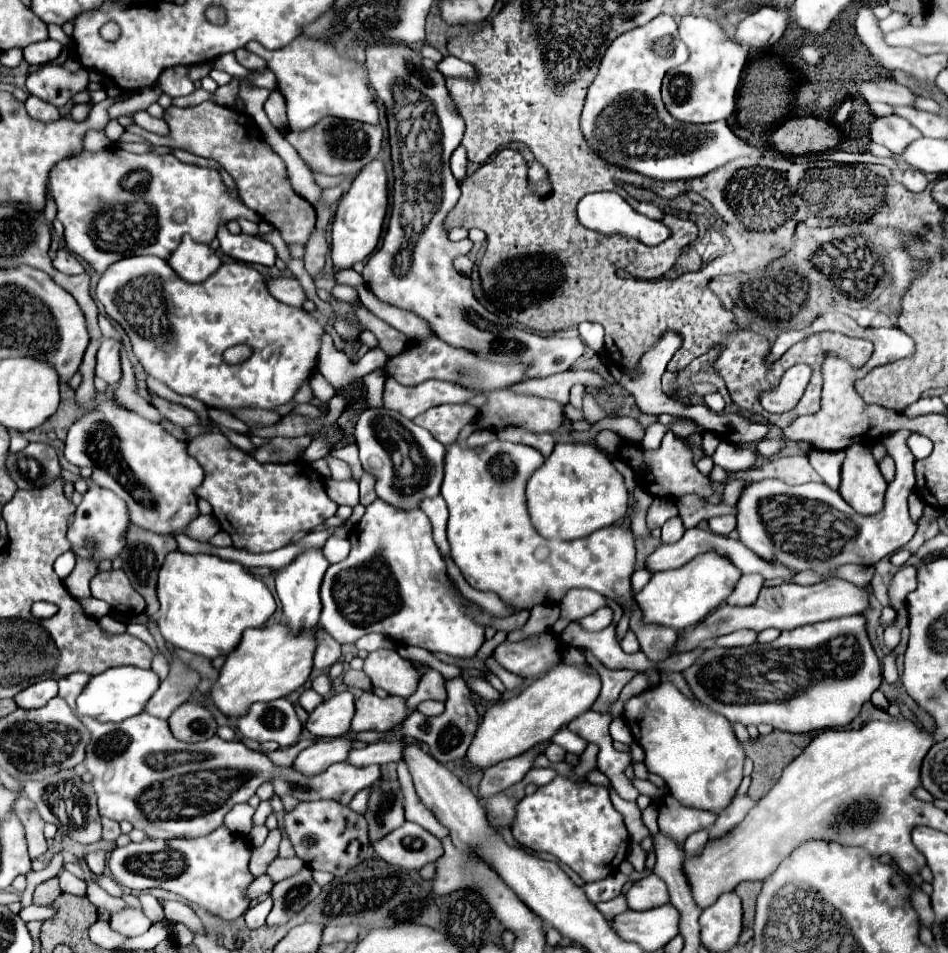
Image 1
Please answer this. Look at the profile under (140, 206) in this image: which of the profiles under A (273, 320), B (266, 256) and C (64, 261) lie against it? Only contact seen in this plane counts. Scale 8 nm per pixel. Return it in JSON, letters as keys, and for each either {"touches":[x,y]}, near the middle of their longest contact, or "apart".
{"A":{"touches":[132,256]},"B":{"touches":[218,226]},"C":{"touches":[72,253]}}

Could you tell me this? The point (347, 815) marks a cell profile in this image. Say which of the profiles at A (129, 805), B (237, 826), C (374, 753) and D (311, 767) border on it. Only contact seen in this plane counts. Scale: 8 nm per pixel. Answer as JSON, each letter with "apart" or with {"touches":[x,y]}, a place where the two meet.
{"A":{"touches":[325,798]},"B":"apart","C":"apart","D":"apart"}

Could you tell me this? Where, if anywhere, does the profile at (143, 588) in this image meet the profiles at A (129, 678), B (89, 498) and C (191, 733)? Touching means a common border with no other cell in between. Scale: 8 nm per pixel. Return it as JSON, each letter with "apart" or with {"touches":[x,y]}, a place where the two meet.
{"A":"apart","B":{"touches":[125,540]},"C":"apart"}

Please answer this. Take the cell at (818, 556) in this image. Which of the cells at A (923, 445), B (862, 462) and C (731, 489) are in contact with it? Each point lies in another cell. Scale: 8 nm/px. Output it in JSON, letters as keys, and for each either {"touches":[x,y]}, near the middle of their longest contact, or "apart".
{"A":{"touches":[909,447]},"B":{"touches":[860,512]},"C":{"touches":[740,494]}}

